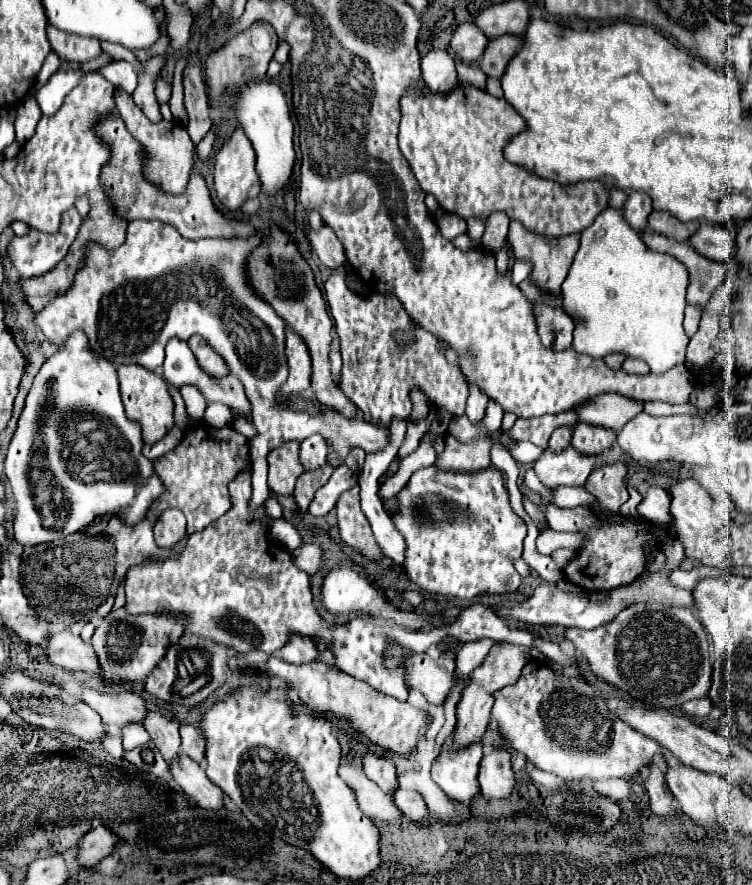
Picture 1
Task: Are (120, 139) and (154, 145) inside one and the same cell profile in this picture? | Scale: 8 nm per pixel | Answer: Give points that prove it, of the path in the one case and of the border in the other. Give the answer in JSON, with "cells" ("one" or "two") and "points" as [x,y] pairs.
{"cells":"two","points":[[116,112],[122,117],[128,132],[144,147],[147,158],[143,175],[146,177],[146,180],[158,185]]}

